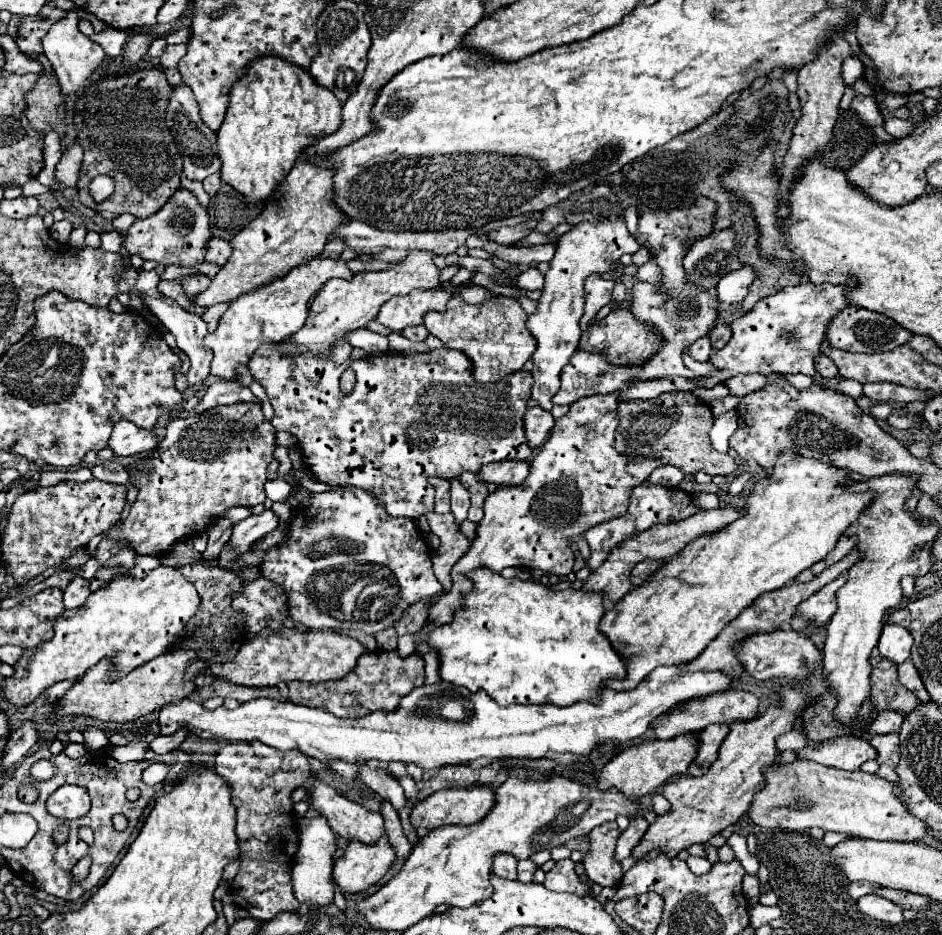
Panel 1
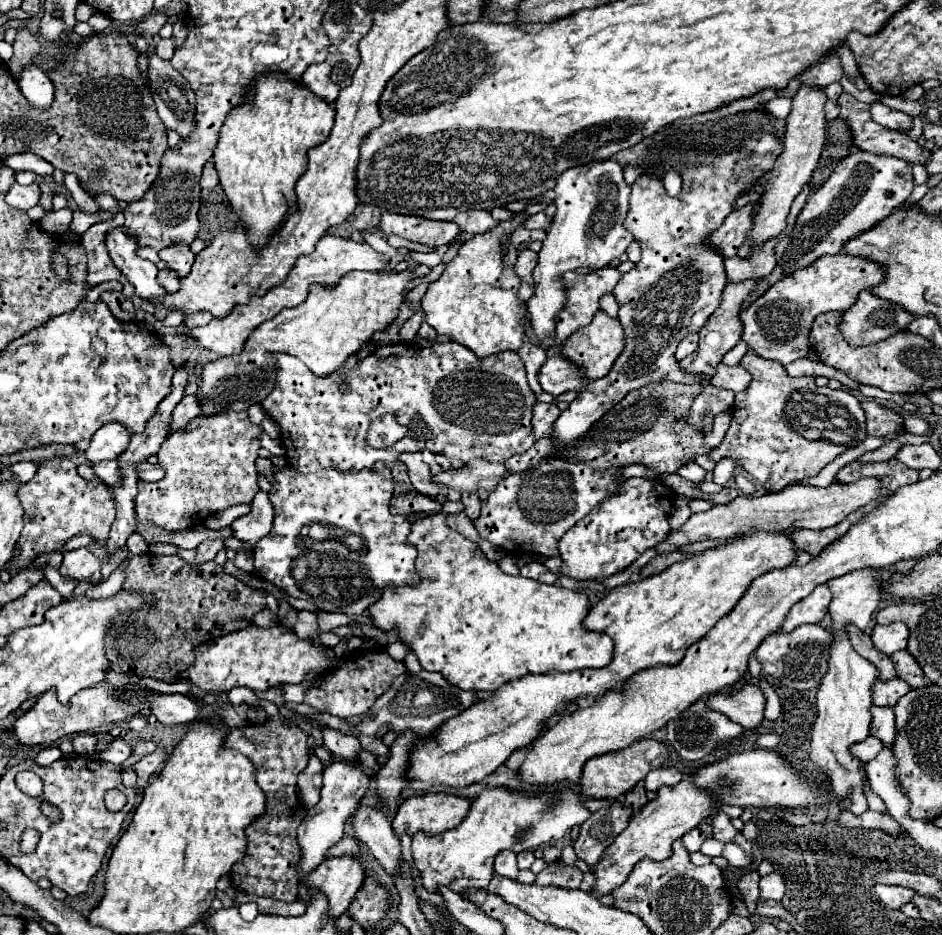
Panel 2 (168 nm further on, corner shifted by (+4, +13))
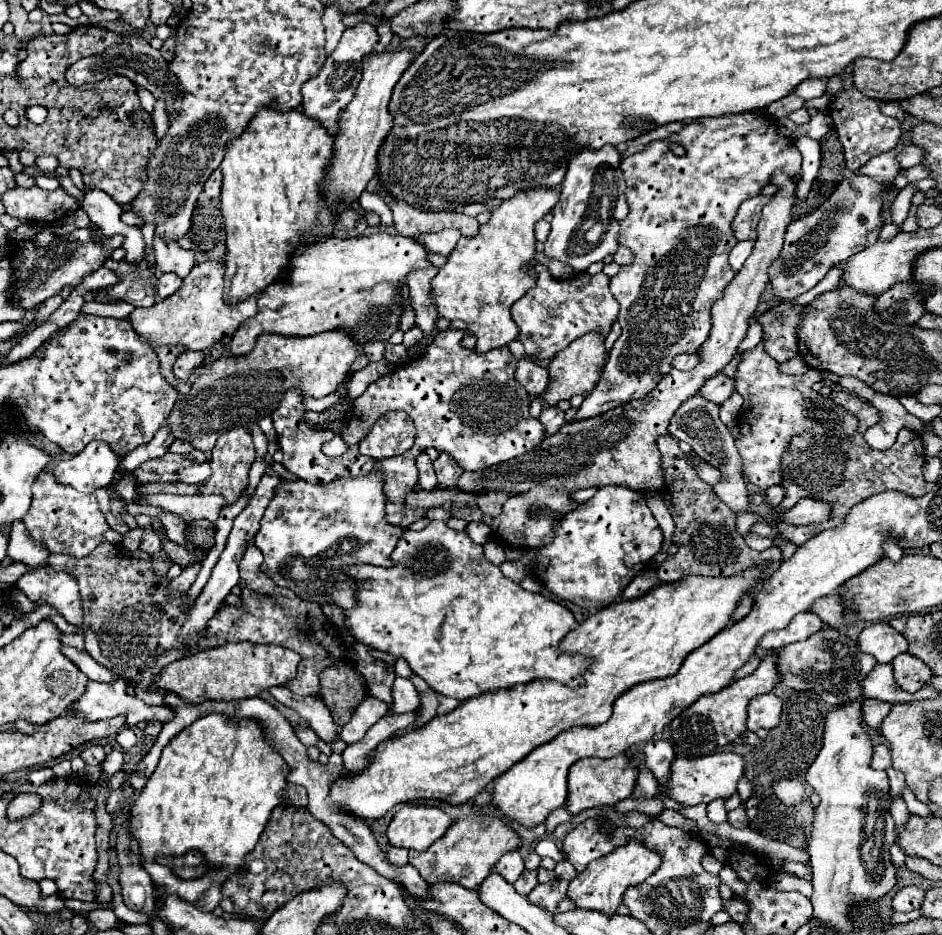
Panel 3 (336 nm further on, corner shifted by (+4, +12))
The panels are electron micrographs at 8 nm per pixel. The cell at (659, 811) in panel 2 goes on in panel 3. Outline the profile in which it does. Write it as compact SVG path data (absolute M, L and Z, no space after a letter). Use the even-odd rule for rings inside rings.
M628 838L626 844L616 846L610 854L592 860L584 872L580 872L568 886L568 896L576 900L578 908L586 910L600 910L614 914L618 904L622 902L622 894L628 886L644 882L648 876L652 876L662 864L660 852L648 848L638 838Z

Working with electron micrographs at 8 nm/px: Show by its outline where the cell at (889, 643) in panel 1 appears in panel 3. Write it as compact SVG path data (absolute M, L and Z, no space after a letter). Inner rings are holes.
M876 622L860 632L858 646L878 662L892 662L900 652L908 650L908 640L886 622Z

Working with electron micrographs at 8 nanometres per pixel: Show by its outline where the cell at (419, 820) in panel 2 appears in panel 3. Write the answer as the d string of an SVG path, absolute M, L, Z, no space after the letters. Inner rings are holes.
M404 804L392 818L386 836L392 846L426 850L432 842L442 838L452 820L438 806L430 804Z

